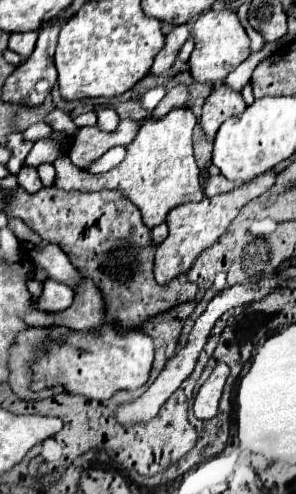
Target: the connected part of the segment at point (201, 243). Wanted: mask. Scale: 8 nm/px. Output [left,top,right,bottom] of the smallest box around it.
[153,172,275,284]

